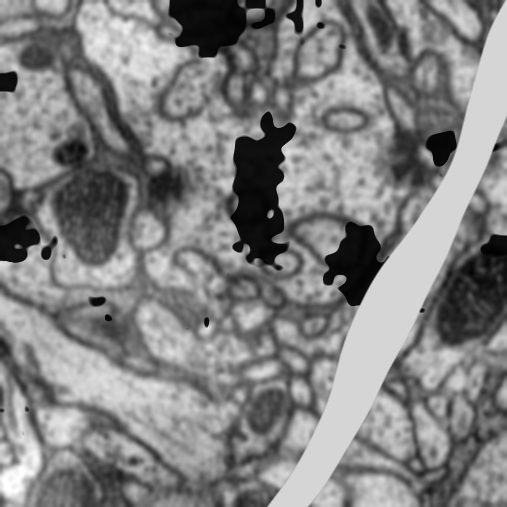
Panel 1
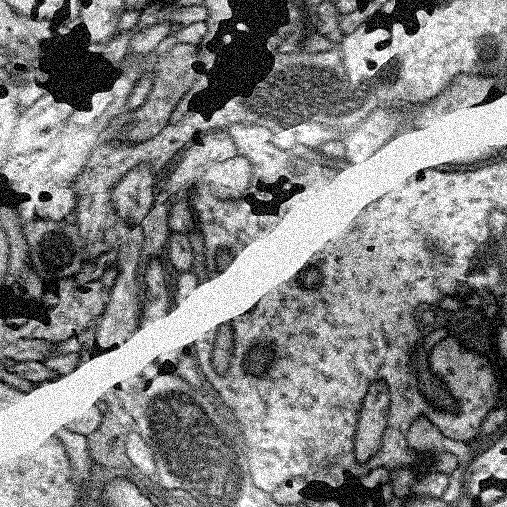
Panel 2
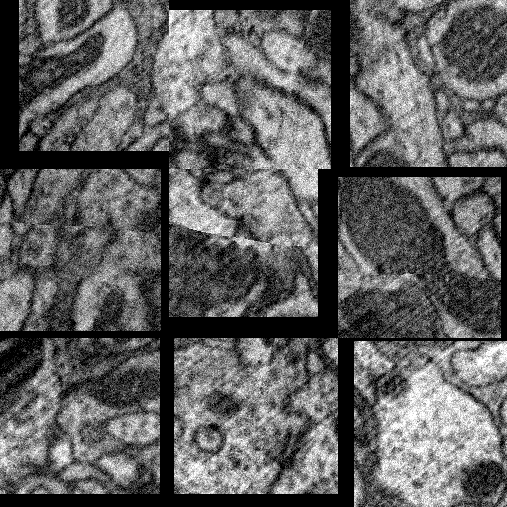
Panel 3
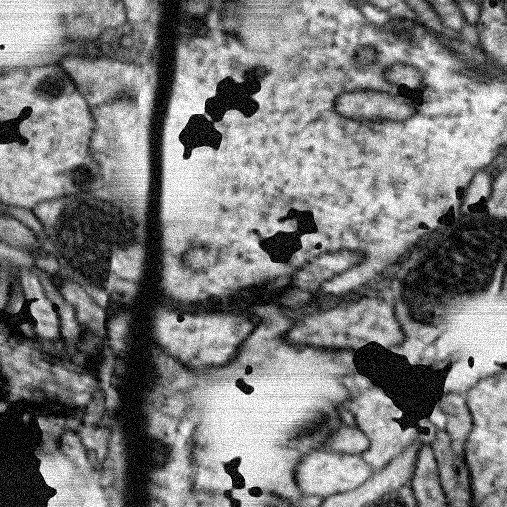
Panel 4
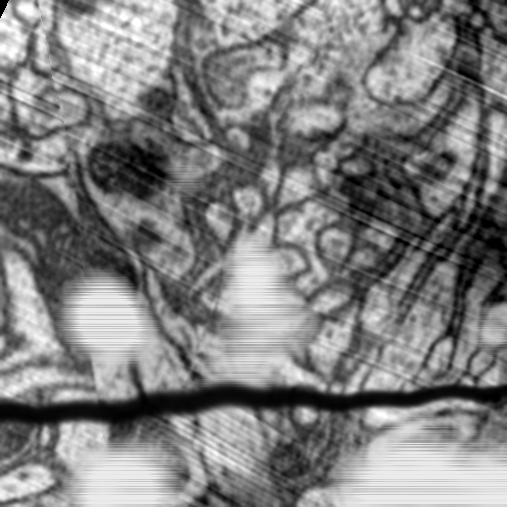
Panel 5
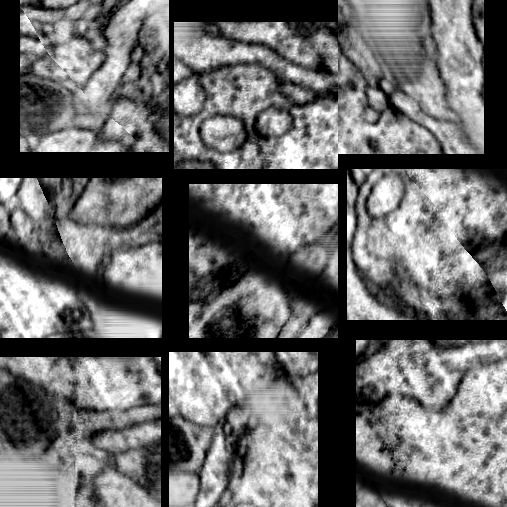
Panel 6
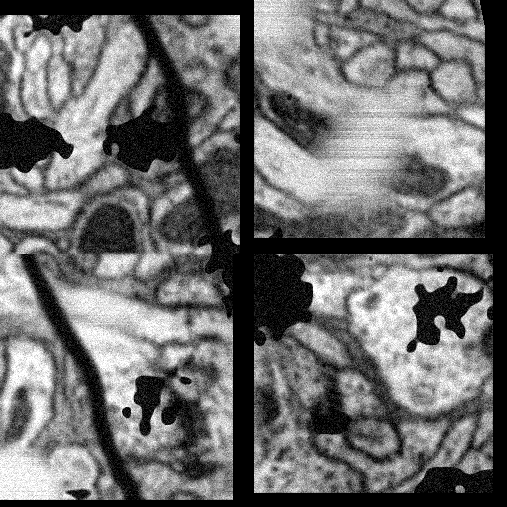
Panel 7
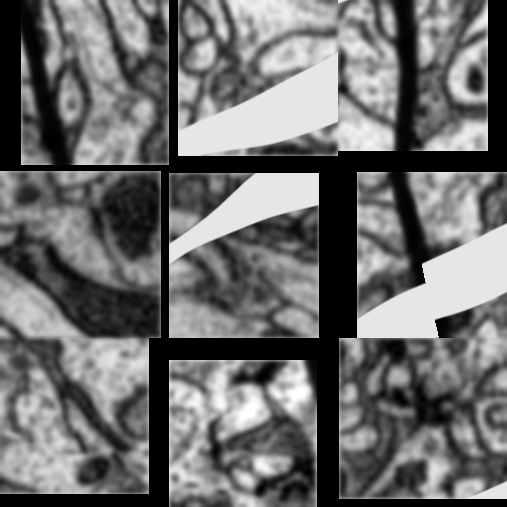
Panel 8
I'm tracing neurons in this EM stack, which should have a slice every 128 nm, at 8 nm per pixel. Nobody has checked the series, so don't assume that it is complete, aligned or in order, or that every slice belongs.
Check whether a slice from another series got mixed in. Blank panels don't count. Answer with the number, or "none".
none

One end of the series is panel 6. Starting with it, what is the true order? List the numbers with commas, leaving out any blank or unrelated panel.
6, 4, 2, 1, 8, 5, 3, 7

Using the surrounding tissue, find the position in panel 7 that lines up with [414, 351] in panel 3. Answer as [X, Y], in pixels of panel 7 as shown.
[382, 258]

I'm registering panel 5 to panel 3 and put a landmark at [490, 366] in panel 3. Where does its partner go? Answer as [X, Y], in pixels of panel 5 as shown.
[68, 113]

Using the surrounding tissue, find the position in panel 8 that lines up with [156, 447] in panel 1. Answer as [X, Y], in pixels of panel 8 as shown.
[180, 295]

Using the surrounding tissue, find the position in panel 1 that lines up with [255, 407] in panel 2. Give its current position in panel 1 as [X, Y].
[387, 231]

